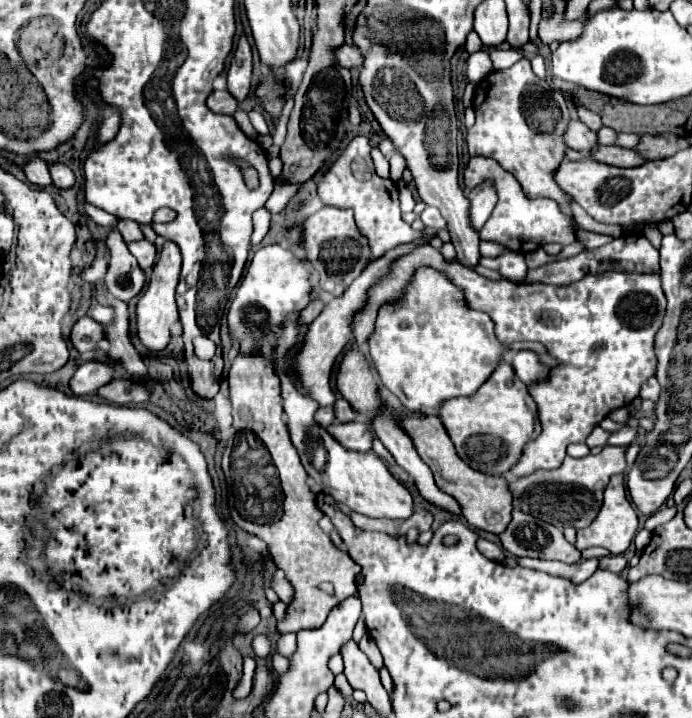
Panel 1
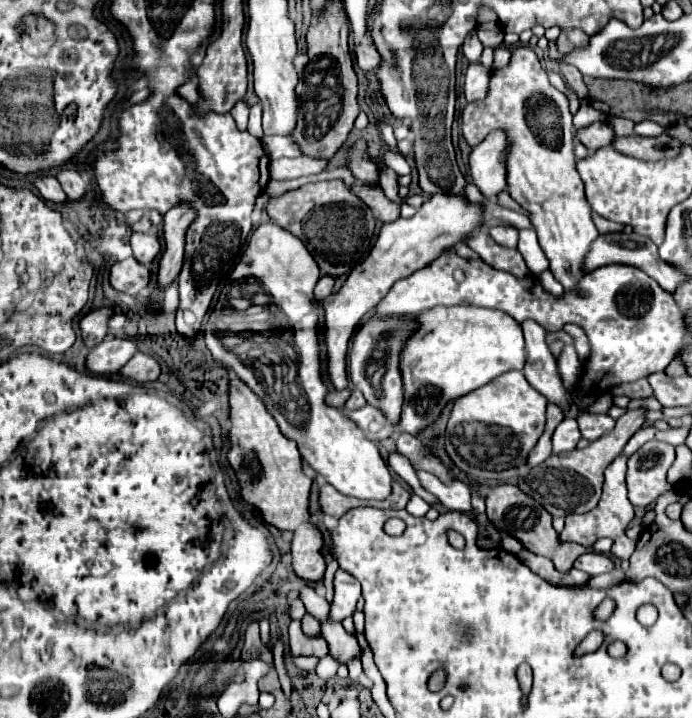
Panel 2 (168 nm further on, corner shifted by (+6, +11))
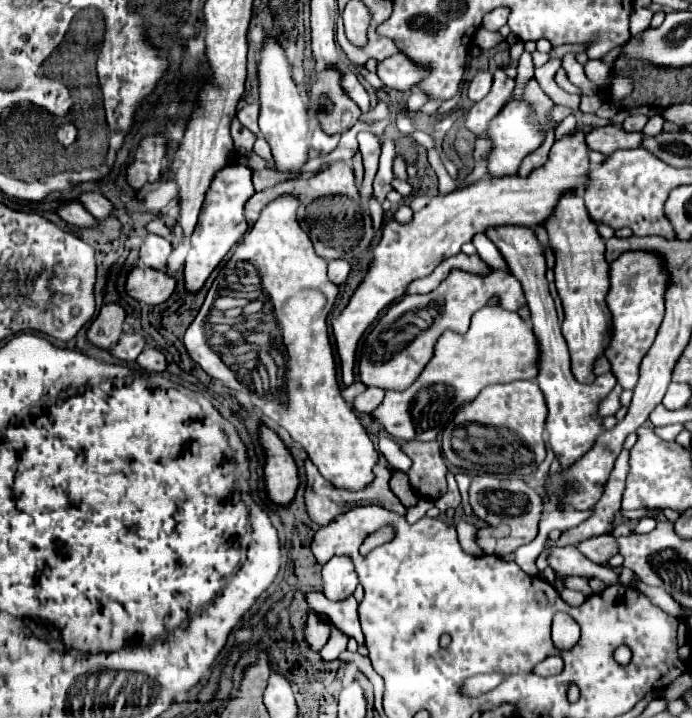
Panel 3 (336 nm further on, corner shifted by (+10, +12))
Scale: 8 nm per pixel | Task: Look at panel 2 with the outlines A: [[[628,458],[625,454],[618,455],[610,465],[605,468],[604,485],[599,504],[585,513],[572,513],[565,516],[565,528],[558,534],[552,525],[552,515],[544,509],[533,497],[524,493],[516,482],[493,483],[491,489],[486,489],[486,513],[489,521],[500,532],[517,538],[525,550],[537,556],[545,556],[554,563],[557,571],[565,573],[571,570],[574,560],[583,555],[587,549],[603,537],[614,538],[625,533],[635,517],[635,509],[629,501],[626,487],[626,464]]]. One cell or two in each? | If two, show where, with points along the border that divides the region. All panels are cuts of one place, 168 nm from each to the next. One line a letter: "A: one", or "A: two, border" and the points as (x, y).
A: two, border (558, 534), (557, 537), (561, 541), (577, 542), (586, 549)

